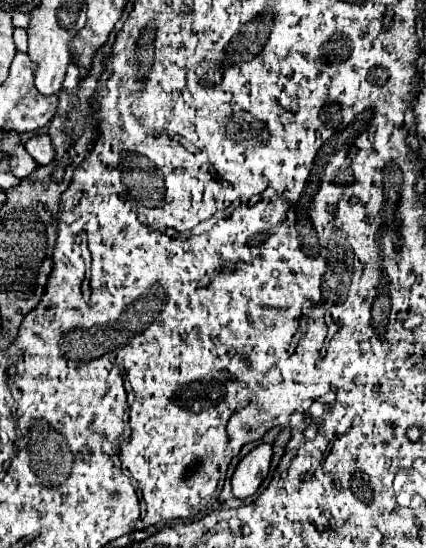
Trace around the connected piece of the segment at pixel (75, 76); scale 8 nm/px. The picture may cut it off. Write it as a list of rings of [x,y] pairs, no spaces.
[[[75,58],[69,60],[67,72],[62,85],[63,89],[69,90],[69,92],[75,92],[80,77],[80,68],[74,62]]]

